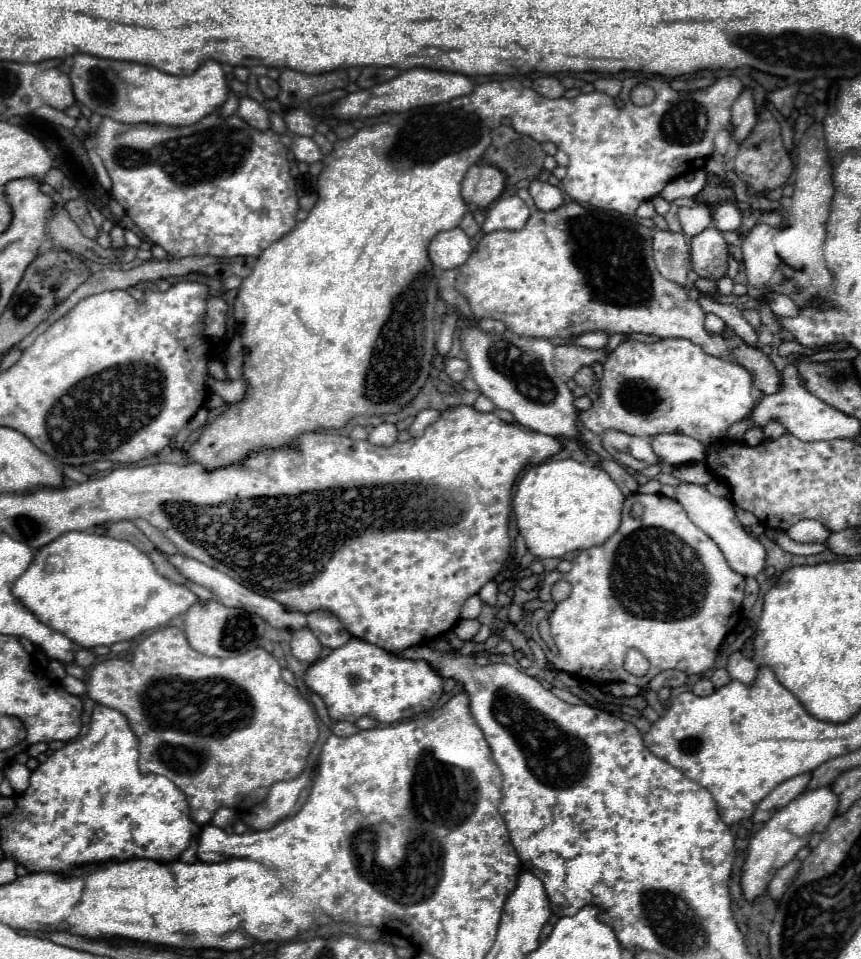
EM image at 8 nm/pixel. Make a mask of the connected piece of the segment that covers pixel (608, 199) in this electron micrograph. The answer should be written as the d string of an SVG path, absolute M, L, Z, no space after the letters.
M636 76L624 80L622 108L616 106L614 98L596 90L576 98L550 100L522 86L516 78L478 84L472 94L450 104L480 116L490 128L496 128L500 118L510 118L516 132L532 136L536 142L554 142L570 156L562 186L572 200L634 214L640 202L658 196L670 180L704 168L714 154L716 132L730 126L732 104L744 90L736 76L720 78L710 88L694 92L676 92L668 82L650 78L644 82L656 90L656 100L650 106L634 106L628 92L638 82Z

